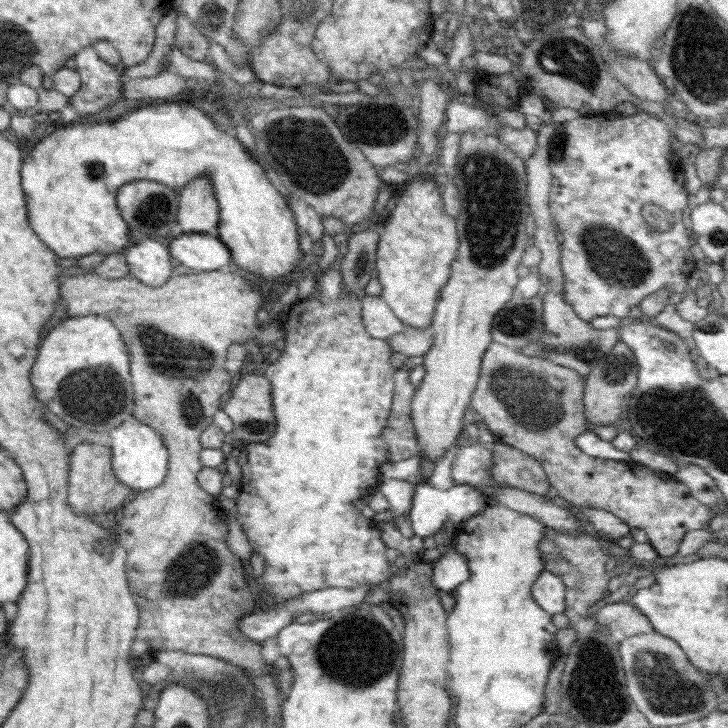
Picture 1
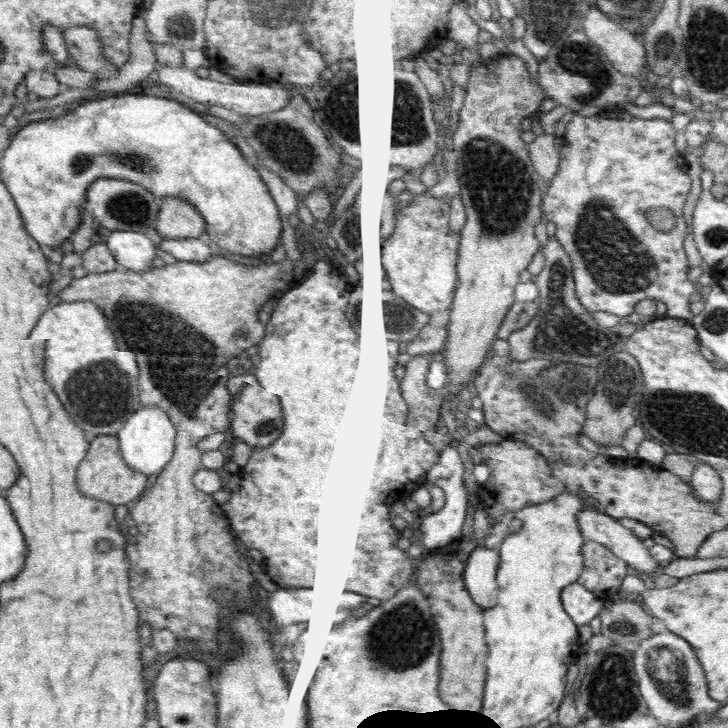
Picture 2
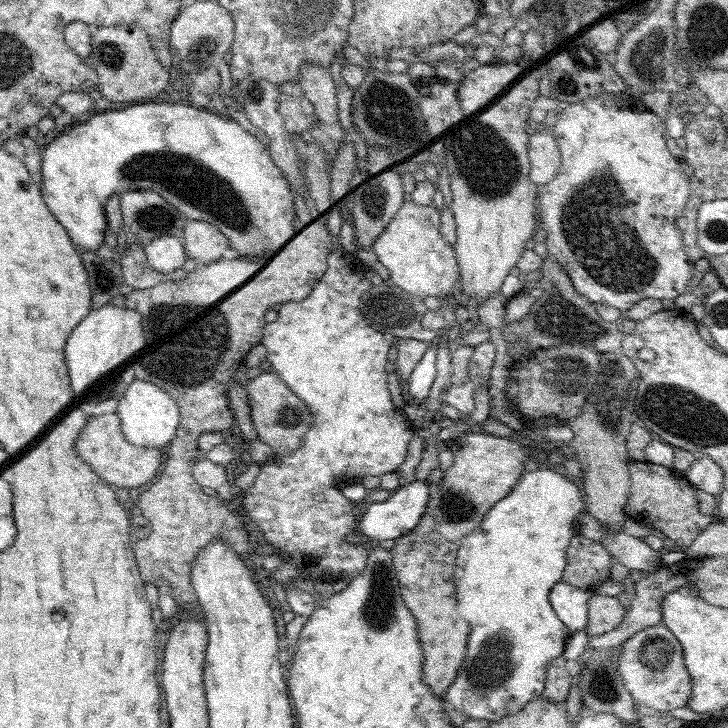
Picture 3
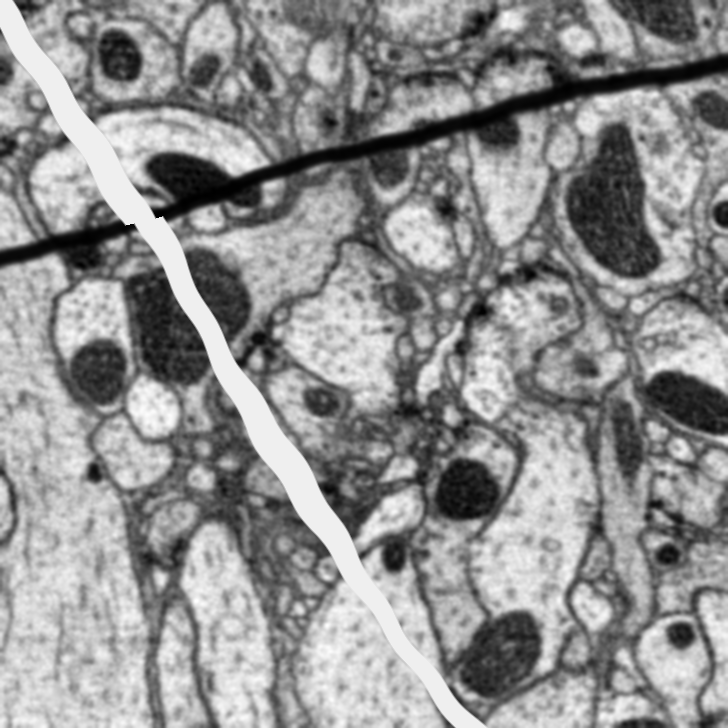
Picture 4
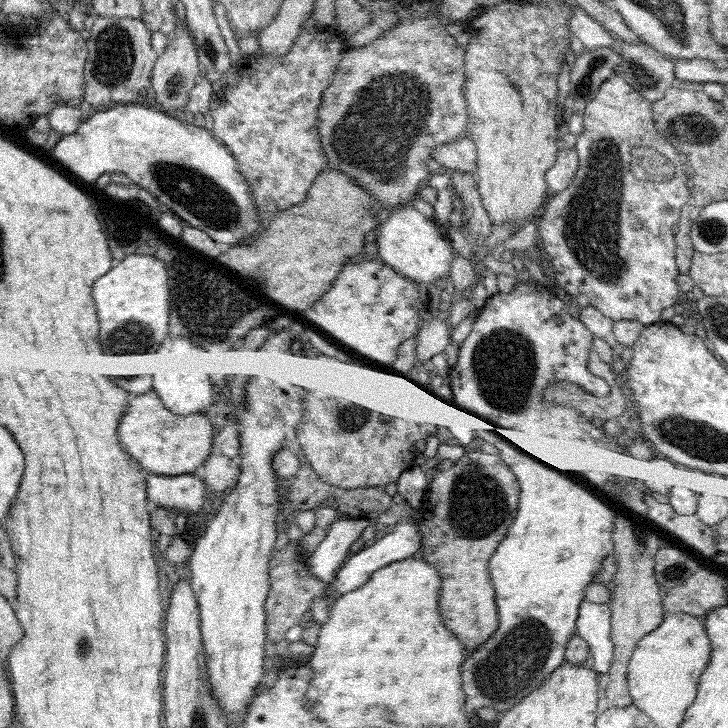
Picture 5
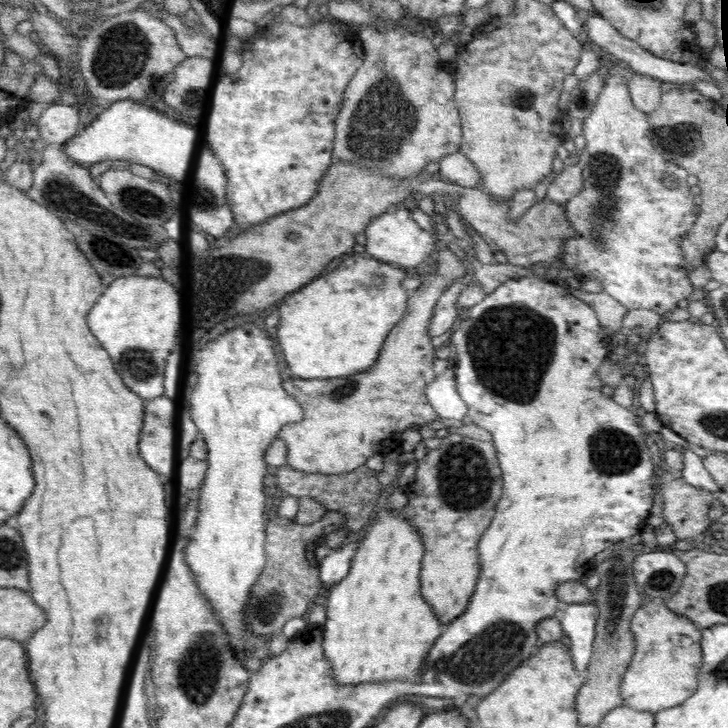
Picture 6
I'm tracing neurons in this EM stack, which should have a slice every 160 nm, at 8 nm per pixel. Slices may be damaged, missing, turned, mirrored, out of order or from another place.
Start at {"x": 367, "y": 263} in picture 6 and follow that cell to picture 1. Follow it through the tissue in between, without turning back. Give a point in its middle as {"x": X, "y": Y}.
{"x": 333, "y": 388}

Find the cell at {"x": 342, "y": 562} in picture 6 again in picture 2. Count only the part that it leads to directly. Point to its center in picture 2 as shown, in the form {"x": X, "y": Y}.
{"x": 436, "y": 529}

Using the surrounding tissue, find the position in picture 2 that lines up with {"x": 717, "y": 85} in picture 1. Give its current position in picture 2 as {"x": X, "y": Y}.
{"x": 723, "y": 85}

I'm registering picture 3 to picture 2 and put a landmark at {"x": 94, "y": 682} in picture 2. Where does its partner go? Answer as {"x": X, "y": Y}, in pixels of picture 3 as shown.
{"x": 102, "y": 676}

